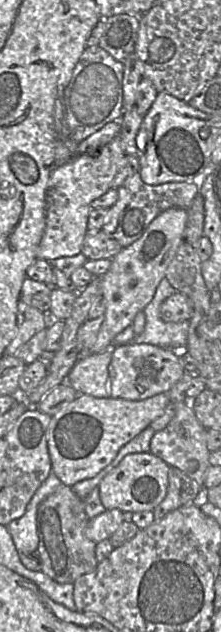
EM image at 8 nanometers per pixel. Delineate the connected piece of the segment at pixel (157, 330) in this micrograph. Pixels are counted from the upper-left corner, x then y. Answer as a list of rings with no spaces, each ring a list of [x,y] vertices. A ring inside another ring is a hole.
[[[164,278],[159,283],[151,302],[144,308],[145,328],[130,343],[152,344],[173,351],[187,350],[189,320],[164,322],[160,317],[161,304],[176,290]]]

